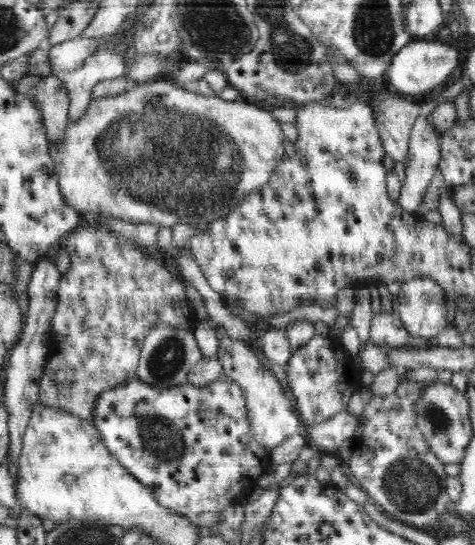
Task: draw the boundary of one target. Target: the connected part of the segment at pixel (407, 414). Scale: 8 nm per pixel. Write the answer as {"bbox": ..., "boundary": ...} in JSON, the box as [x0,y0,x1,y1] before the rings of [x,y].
{"bbox":[347,368,452,529],"boundary":[[[407,368],[399,370],[400,380],[395,392],[385,398],[374,396],[363,408],[359,416],[360,434],[350,447],[351,456],[347,463],[357,484],[366,492],[369,500],[373,501],[389,519],[398,520],[417,529],[425,528],[425,526],[435,528],[435,526],[440,526],[440,514],[452,511],[452,503],[446,500],[444,493],[444,484],[448,474],[443,471],[444,462],[441,462],[430,449],[414,421],[416,417],[414,408],[417,408],[415,402],[421,396],[422,385],[406,378],[406,370]]]}

